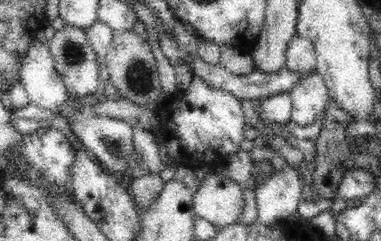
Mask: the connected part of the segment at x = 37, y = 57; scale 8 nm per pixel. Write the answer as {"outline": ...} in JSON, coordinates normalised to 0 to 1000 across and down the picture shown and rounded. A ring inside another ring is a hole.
{"outline":[[[81,170],[50,295],[50,336],[71,378],[76,432],[155,469],[184,386],[144,282],[123,170]]]}

